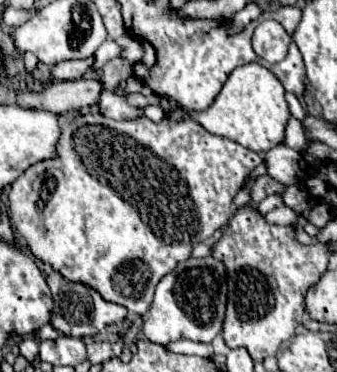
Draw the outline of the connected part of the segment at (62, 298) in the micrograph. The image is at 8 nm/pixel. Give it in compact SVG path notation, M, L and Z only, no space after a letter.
M50 272L46 276L46 282L52 290L52 298L54 298L54 310L52 310L52 324L56 330L60 330L66 336L74 336L74 338L84 338L84 336L96 336L98 332L106 330L112 324L118 324L126 318L128 310L112 304L112 302L104 302L102 296L92 290L86 284L80 282L70 282L64 276L60 276L58 272Z

